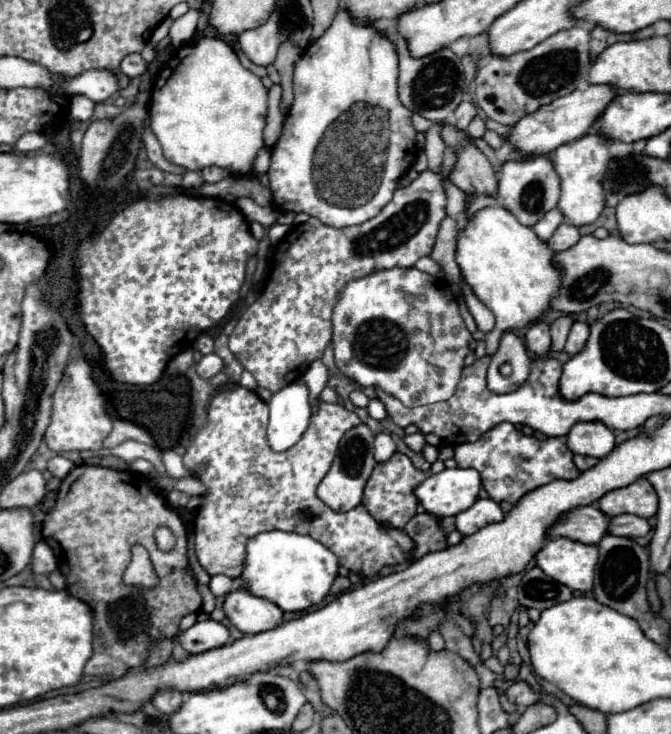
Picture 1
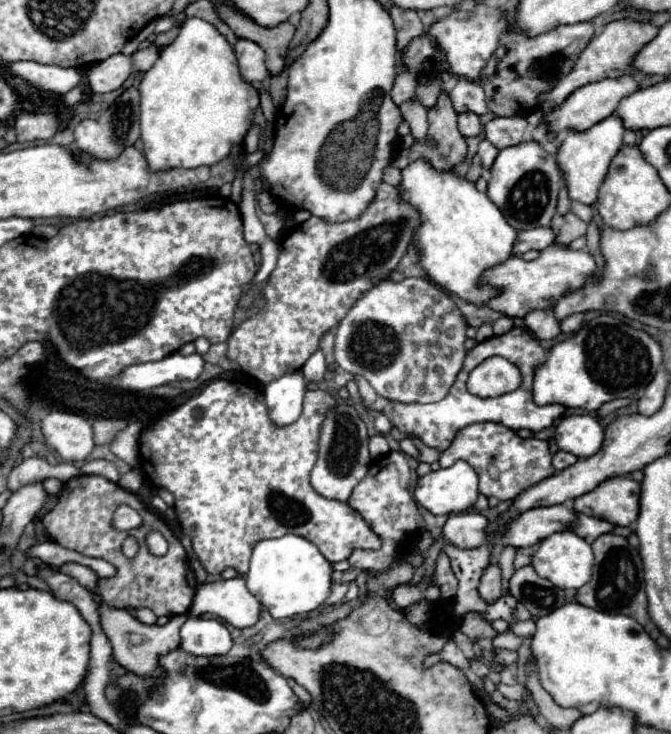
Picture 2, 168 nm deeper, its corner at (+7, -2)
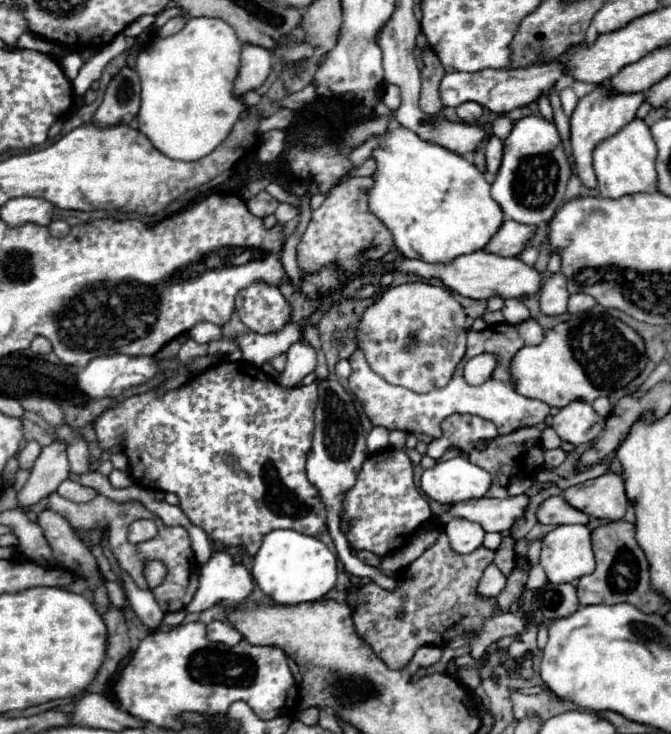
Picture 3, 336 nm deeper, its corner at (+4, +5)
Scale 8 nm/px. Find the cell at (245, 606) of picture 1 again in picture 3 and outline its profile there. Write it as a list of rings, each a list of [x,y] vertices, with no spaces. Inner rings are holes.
[[[217,550],[205,564],[201,564],[197,594],[185,610],[201,612],[221,602],[239,604],[251,594],[251,590],[251,572],[241,562],[233,562],[233,556],[229,552]]]

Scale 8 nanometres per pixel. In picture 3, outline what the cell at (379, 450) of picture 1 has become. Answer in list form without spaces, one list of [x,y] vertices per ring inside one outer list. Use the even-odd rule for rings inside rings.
[[[381,426],[373,428],[369,432],[369,436],[367,436],[367,448],[369,448],[371,454],[389,448],[389,430],[387,428],[381,428]]]

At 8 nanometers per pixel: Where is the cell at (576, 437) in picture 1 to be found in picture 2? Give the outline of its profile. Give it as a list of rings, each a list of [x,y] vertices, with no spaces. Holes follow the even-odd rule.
[[[566,415],[556,427],[556,443],[576,457],[592,457],[604,441],[602,425],[590,415]]]

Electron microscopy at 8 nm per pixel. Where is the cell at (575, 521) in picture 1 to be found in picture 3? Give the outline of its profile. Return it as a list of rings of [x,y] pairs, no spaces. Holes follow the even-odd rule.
[[[513,496],[507,500],[497,498],[477,498],[451,504],[445,512],[437,514],[435,520],[439,524],[447,524],[455,518],[465,518],[471,522],[479,522],[485,532],[503,532],[515,524],[517,518],[523,516],[527,506],[527,496]]]

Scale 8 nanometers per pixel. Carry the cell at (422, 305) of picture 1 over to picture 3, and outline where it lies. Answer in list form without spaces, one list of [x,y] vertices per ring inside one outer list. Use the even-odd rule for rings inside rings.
[[[411,282],[387,288],[383,296],[365,310],[357,346],[363,348],[371,368],[391,384],[413,392],[443,388],[465,354],[465,310],[443,286]]]

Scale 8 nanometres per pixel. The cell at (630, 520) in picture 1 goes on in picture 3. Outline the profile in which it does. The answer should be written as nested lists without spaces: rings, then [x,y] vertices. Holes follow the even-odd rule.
[[[551,496],[539,506],[537,520],[541,524],[553,524],[553,526],[559,526],[559,524],[587,524],[589,516],[571,508],[561,496]]]

